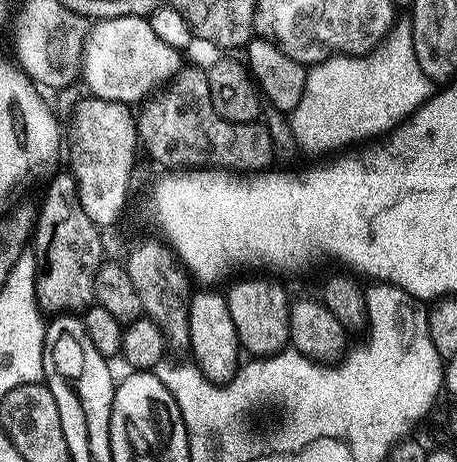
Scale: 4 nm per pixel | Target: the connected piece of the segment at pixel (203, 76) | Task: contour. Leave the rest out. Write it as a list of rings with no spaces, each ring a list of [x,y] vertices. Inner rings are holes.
[[[190,65],[184,66],[179,74],[166,84],[158,93],[150,96],[138,108],[137,126],[139,142],[142,150],[147,150],[163,167],[179,167],[175,169],[226,169],[231,173],[263,173],[271,163],[273,144],[271,135],[262,122],[230,123],[225,121],[213,109],[213,101],[209,97],[209,81],[206,70],[198,71]]]

